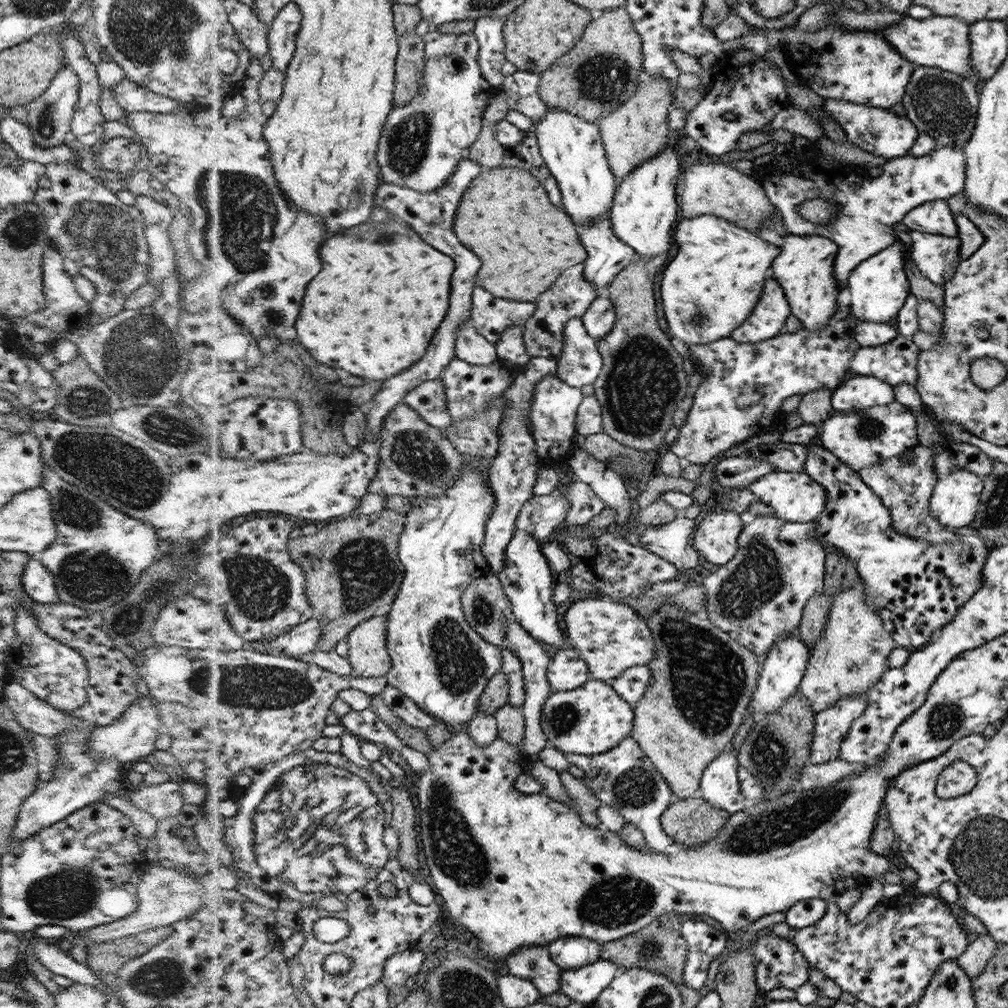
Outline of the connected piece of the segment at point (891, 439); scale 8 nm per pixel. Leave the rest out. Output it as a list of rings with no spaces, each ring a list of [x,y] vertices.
[[[890,402],[868,409],[834,410],[829,419],[820,424],[818,442],[857,471],[880,464],[890,457],[919,444],[913,411],[901,402]]]

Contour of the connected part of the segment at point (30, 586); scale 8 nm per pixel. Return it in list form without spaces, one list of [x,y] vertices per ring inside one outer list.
[[[28,556],[21,579],[24,591],[40,604],[58,604],[59,594],[52,573],[42,564],[40,556]]]

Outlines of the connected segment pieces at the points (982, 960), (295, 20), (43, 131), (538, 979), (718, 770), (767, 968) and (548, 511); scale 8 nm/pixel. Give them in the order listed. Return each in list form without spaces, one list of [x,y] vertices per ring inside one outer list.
[[[979,935],[956,959],[971,979],[980,976],[988,961],[995,954],[998,944],[990,935]]]
[[[298,2],[290,3],[282,9],[271,26],[271,57],[275,68],[288,72],[298,48],[298,35],[302,32],[305,15]]]
[[[64,64],[62,70],[58,70],[58,74],[54,76],[52,82],[41,96],[38,96],[33,102],[25,106],[29,129],[32,132],[36,146],[44,149],[63,144],[64,136],[71,131],[73,110],[79,101],[79,90],[80,80],[78,74],[74,72],[70,64]]]
[[[526,946],[503,963],[504,972],[530,979],[542,995],[560,990],[562,969],[551,959],[547,946]]]
[[[732,746],[724,749],[722,754],[718,754],[718,757],[706,767],[697,795],[711,806],[730,815],[741,813],[746,808],[747,801],[741,792],[739,768],[736,749]]]
[[[769,931],[761,933],[752,945],[752,954],[756,958],[756,984],[761,993],[774,990],[774,988],[796,991],[802,984],[809,982],[812,966],[791,938],[778,937]]]
[[[556,487],[552,493],[530,497],[516,518],[516,530],[536,537],[539,541],[551,540],[558,524],[567,520],[570,499]]]

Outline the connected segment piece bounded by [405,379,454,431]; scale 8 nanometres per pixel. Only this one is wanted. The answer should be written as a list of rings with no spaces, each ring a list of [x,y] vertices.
[[[441,379],[425,382],[417,386],[405,398],[417,410],[425,422],[446,430],[454,423],[454,416],[448,408],[448,390]]]

